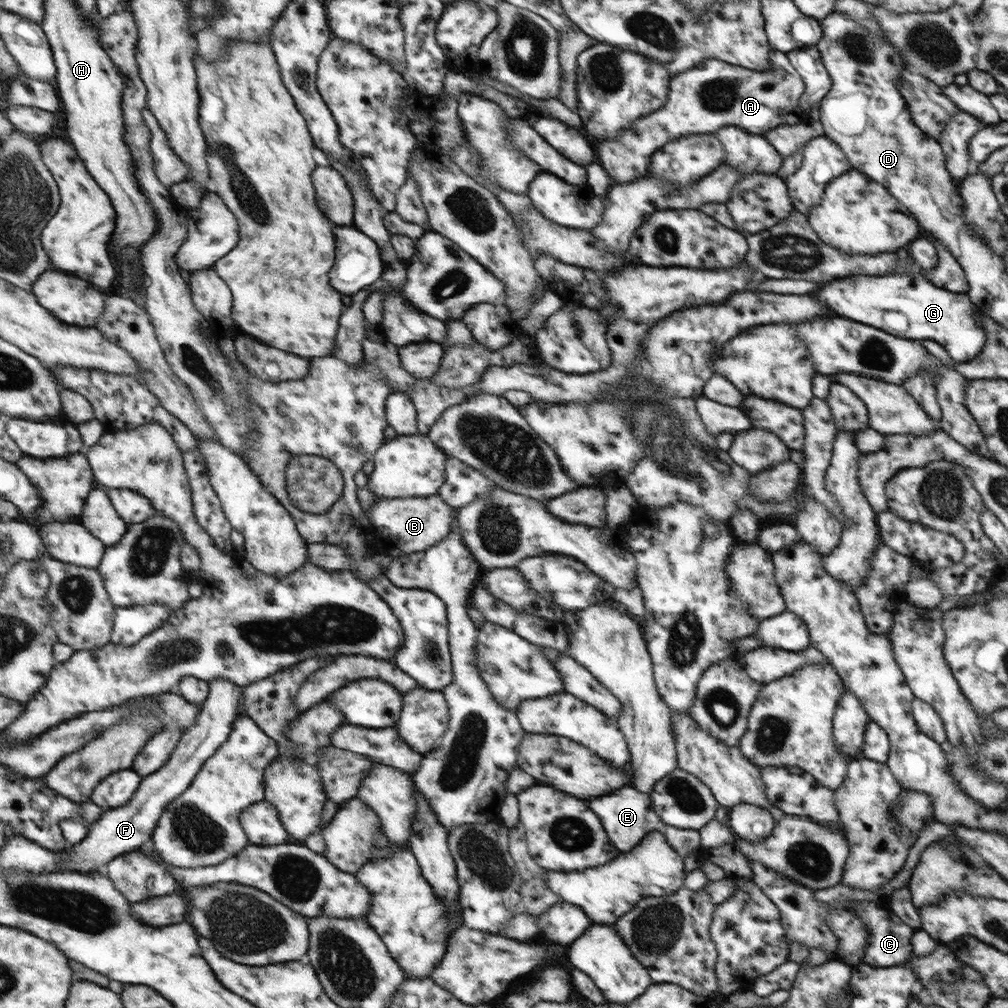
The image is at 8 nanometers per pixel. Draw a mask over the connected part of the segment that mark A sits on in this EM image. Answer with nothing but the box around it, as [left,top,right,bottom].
[596,50,805,185]

